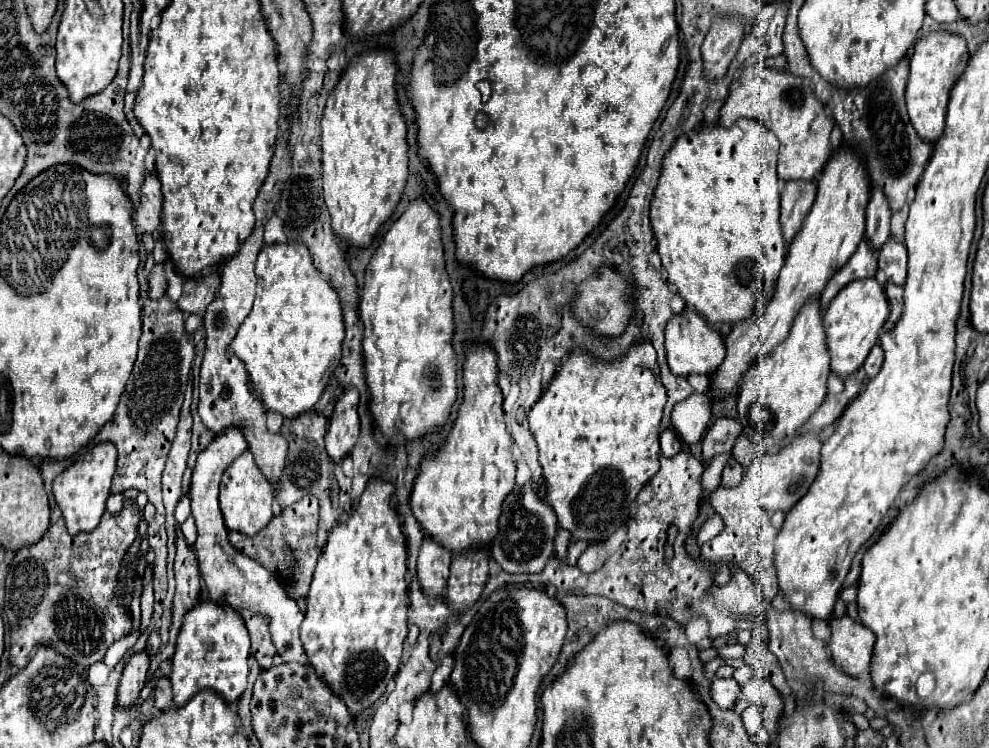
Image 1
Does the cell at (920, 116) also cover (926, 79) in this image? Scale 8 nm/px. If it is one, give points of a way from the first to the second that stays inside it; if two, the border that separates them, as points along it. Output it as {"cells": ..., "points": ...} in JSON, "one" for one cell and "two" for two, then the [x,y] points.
{"cells":"one","points":[[932,99]]}

